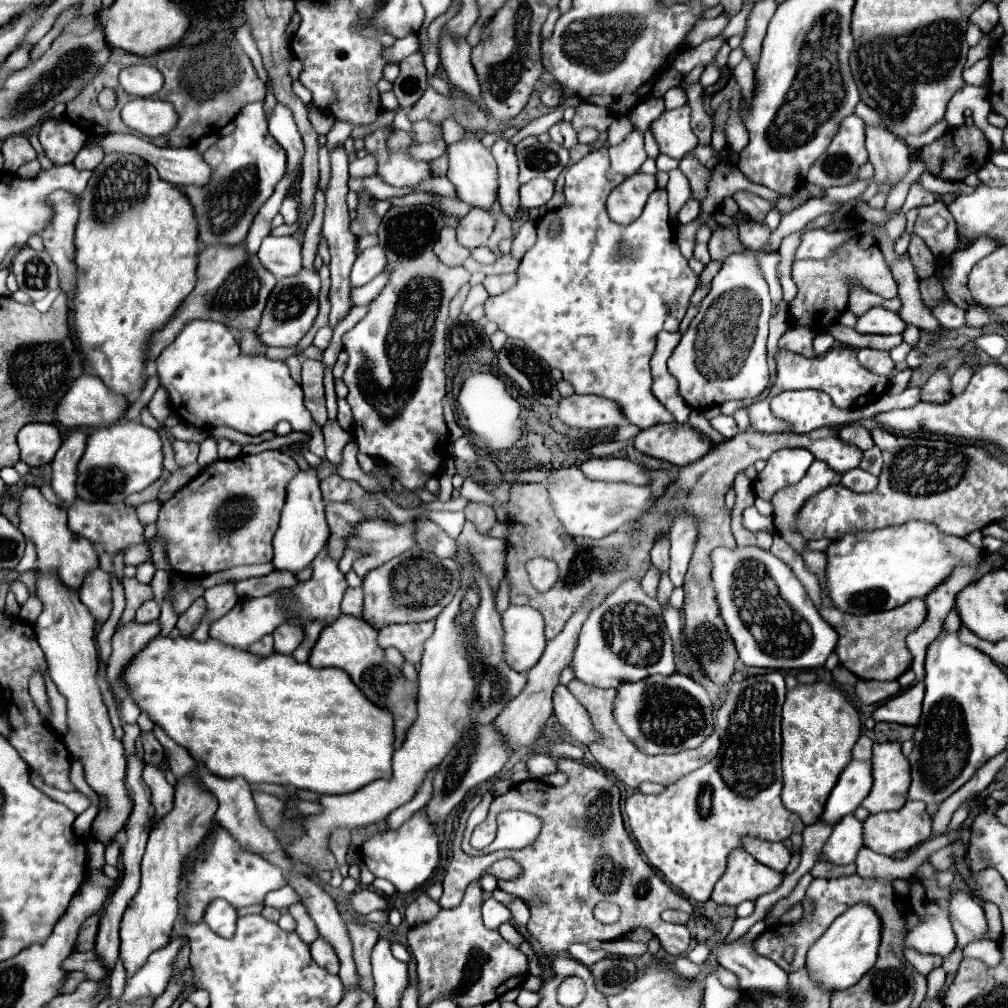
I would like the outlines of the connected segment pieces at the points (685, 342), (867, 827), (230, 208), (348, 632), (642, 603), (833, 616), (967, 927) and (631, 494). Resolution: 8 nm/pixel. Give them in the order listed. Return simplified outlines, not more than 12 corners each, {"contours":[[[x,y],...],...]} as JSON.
{"contours":[[[811,198],[727,256],[667,360],[695,410],[767,388],[757,256],[843,204]],[[923,802],[863,822],[867,848],[893,856],[931,838]],[[263,102],[203,154],[211,180],[181,188],[203,246],[245,242],[287,158]],[[341,614],[307,662],[343,668],[395,718],[395,748],[415,722],[417,688],[387,662],[375,628]],[[623,582],[583,622],[569,668],[617,688],[673,674],[659,602]],[[921,598],[875,614],[821,616],[839,634],[841,666],[895,680],[911,666],[905,638],[925,620]],[[953,892],[949,918],[957,946],[987,938],[979,900]],[[547,478],[569,536],[605,538],[647,510],[651,488],[589,480]]]}

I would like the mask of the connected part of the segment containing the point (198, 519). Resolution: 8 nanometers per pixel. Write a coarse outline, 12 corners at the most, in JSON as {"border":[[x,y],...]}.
{"border":[[281,450],[217,460],[161,504],[181,576],[271,562],[299,472]]}

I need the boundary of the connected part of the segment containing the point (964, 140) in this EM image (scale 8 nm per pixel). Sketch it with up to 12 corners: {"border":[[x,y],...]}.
{"border":[[977,126],[951,128],[921,148],[925,170],[963,180],[989,158]]}

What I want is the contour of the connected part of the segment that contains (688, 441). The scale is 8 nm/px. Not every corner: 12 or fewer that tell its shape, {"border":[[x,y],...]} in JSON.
{"border":[[691,426],[641,430],[633,446],[675,466],[701,460],[711,442]]}

